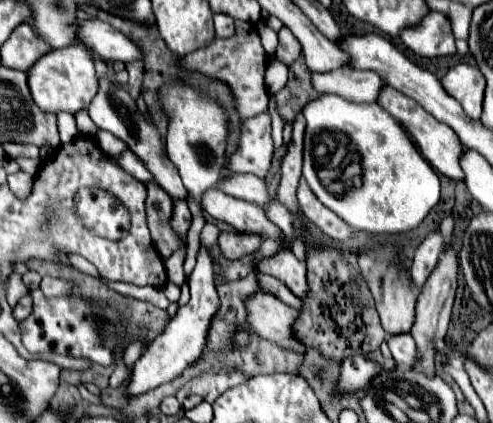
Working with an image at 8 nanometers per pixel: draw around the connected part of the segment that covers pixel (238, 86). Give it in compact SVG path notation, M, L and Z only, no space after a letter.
M236 21L236 33L228 39L216 39L212 43L212 47L206 47L204 51L194 51L192 55L182 57L180 67L194 73L202 73L206 77L218 79L222 83L226 83L232 91L234 97L234 107L240 115L240 119L250 119L256 113L264 113L268 109L268 91L264 85L264 71L268 65L268 55L260 43L260 35L256 25L252 23L244 23L244 21Z

